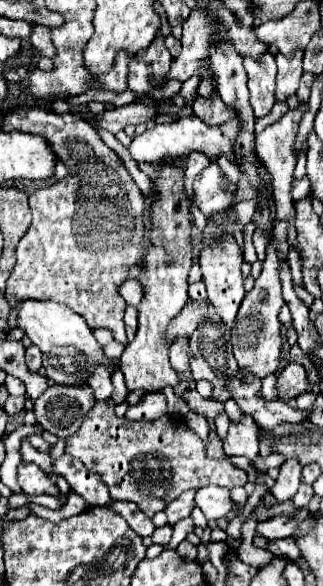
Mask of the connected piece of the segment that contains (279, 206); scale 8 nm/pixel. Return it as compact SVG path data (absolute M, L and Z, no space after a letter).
M302 103L300 107L296 109L290 109L280 121L276 121L274 125L268 125L264 131L256 133L256 155L260 159L260 163L264 165L264 169L268 171L270 179L272 179L272 197L274 197L274 203L276 203L276 221L286 221L288 223L288 245L294 247L298 253L298 239L296 239L296 227L294 227L294 219L296 219L296 207L294 207L294 199L290 195L292 191L292 171L296 167L296 155L294 155L294 135L298 133L298 123L302 119L306 111L306 105Z

